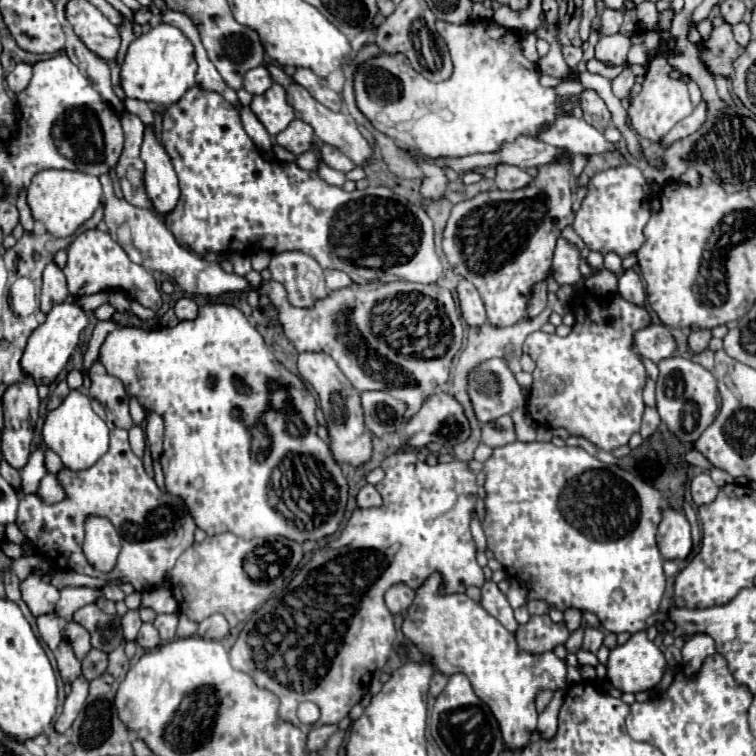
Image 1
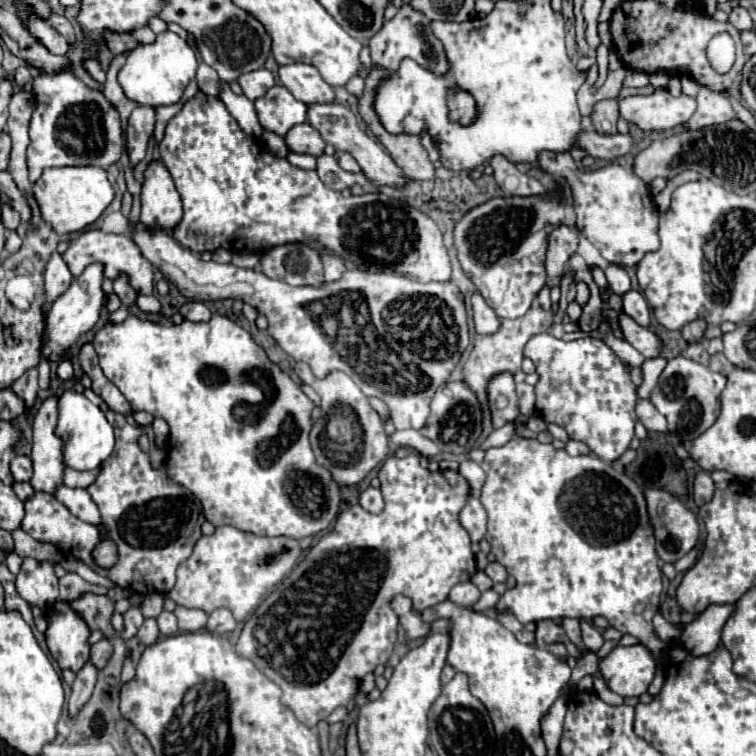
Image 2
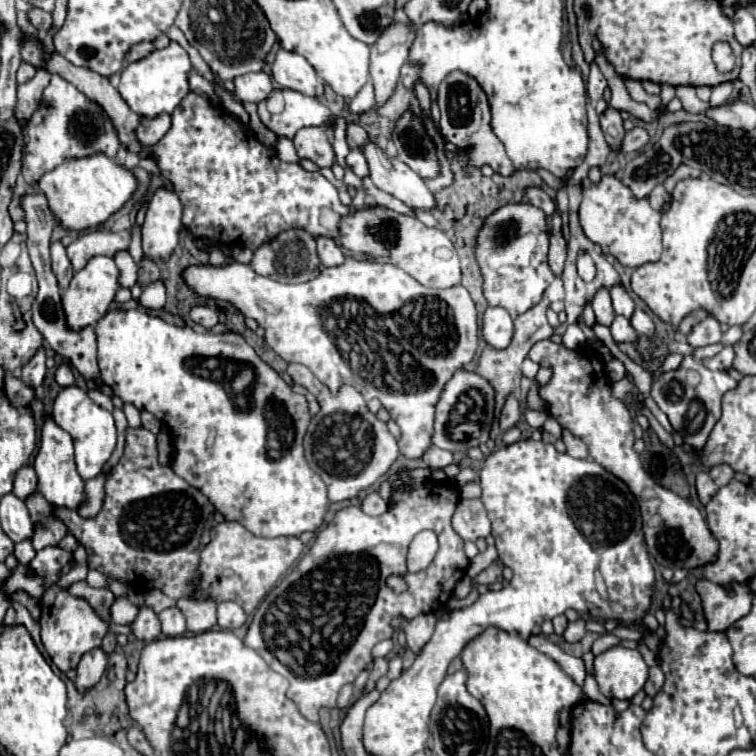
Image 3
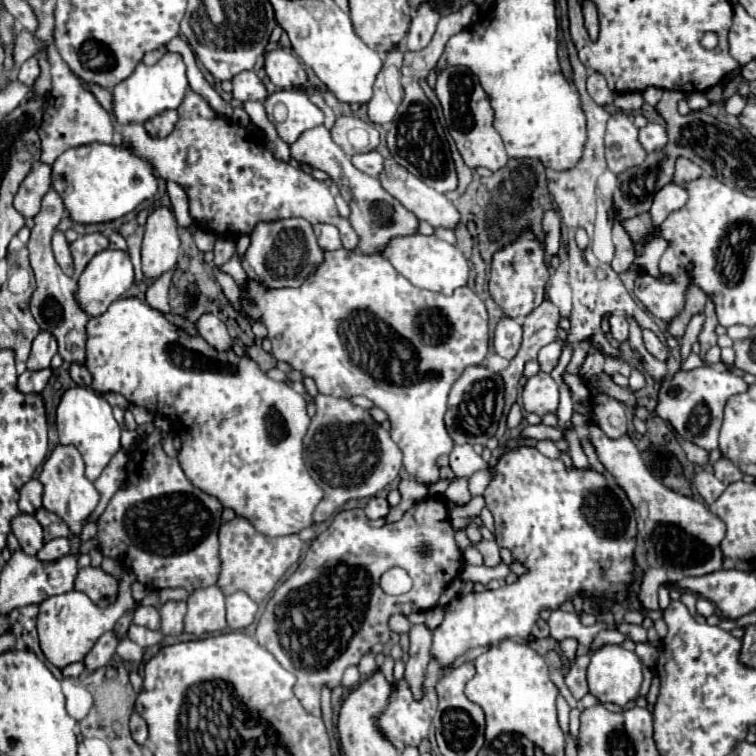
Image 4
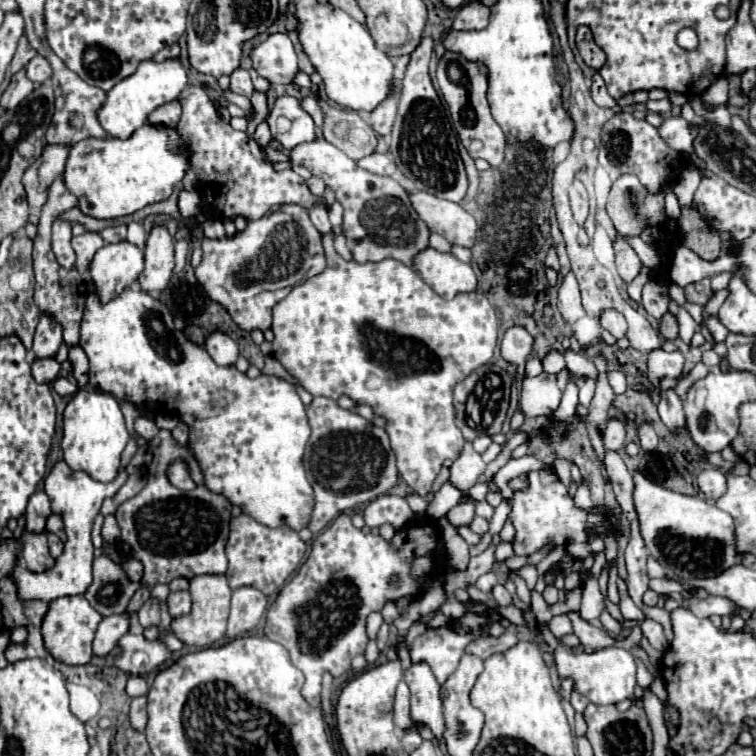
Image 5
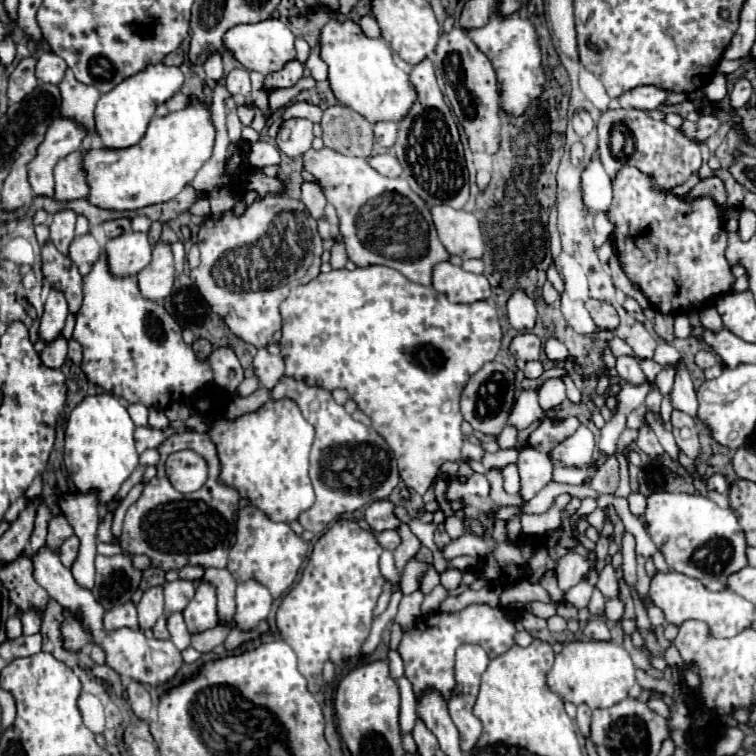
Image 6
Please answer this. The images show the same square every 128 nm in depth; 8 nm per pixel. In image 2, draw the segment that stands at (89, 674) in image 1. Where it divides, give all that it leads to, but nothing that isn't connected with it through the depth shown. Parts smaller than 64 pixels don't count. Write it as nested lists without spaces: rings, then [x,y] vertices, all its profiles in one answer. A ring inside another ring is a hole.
[[[100,640],[98,644],[94,644],[90,648],[90,664],[94,664],[98,670],[102,670],[106,666],[106,662],[112,656],[112,642],[110,640]]]

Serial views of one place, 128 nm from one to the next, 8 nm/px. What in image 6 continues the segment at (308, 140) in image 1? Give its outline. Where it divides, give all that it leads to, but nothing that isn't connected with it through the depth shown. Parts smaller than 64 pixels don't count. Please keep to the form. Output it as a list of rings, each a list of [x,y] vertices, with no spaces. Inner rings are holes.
[[[310,148],[302,162],[304,170],[320,182],[326,200],[336,208],[348,258],[356,266],[384,264],[400,270],[412,282],[430,286],[434,264],[448,260],[450,254],[432,228],[428,208],[404,178],[380,176],[366,158],[344,156],[332,148]]]

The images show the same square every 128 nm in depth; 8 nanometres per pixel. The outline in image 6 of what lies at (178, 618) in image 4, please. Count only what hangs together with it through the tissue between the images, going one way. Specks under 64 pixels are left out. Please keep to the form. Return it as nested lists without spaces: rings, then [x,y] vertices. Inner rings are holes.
[[[174,580],[164,584],[164,616],[168,618],[174,612],[182,612],[194,598],[194,592],[196,588],[190,580]]]

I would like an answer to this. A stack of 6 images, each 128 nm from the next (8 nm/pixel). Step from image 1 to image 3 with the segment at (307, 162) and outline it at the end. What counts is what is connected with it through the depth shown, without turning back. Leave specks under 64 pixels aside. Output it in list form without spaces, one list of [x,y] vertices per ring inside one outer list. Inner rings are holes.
[[[280,138],[278,144],[274,146],[274,150],[276,150],[276,156],[280,160],[284,160],[284,162],[300,162],[300,158],[298,158],[298,154],[294,150],[294,144],[288,138]]]

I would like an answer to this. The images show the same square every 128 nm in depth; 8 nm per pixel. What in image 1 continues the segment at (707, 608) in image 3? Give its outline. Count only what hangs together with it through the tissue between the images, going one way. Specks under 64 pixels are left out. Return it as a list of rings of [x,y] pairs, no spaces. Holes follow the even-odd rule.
[[[694,634],[692,638],[686,640],[684,648],[682,648],[682,658],[684,658],[684,676],[694,676],[702,662],[706,660],[706,656],[714,654],[714,640],[706,634]]]

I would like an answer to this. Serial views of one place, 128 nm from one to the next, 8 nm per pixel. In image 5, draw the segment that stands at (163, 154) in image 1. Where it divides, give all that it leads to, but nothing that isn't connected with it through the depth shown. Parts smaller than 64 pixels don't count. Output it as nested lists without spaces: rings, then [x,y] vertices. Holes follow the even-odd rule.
[[[154,226],[144,250],[144,270],[138,278],[144,292],[162,292],[174,270],[174,236],[166,226]]]

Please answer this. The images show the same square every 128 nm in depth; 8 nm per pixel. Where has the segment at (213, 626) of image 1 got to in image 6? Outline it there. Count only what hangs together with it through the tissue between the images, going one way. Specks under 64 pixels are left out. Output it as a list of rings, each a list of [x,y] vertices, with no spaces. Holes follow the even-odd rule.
[[[248,580],[238,584],[236,588],[236,628],[240,632],[250,632],[258,628],[258,624],[268,616],[272,606],[272,596],[268,588],[264,588],[256,580]]]

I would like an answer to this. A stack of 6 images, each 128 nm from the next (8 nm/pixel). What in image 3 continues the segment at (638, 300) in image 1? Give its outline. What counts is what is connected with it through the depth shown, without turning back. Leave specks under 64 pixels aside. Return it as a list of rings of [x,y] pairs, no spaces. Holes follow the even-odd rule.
[[[636,308],[632,318],[630,318],[630,322],[632,322],[632,326],[636,328],[638,334],[654,334],[654,322],[652,322],[652,318],[644,310]]]

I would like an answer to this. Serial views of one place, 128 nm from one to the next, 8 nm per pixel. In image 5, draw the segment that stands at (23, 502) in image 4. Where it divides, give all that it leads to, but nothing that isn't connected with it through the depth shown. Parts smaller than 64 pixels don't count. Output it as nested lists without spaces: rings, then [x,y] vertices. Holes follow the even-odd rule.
[[[36,490],[26,506],[26,528],[30,532],[44,532],[46,518],[52,514],[50,500],[44,494],[44,490]]]

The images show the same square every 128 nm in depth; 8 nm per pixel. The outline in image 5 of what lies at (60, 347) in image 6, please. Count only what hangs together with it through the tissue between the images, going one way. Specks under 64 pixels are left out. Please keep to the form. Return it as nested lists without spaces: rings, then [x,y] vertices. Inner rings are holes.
[[[54,358],[34,360],[32,362],[32,378],[38,384],[50,384],[50,382],[54,382],[56,376],[58,376],[58,370],[60,370],[60,364]]]

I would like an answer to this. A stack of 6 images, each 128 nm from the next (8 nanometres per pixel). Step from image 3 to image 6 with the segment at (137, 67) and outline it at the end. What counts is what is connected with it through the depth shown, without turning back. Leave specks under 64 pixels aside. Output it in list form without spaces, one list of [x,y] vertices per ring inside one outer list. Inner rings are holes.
[[[148,64],[142,72],[126,78],[110,92],[102,94],[96,102],[96,130],[102,138],[102,144],[106,148],[126,148],[134,146],[142,140],[150,118],[154,116],[156,108],[170,100],[182,86],[184,74],[178,66],[166,66],[166,64]]]

